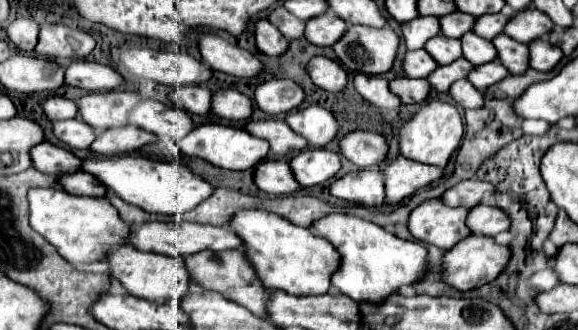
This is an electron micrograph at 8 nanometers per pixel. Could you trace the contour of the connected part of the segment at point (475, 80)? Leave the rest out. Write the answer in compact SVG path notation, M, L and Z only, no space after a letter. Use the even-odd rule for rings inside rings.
M491 61L491 63L483 63L483 65L473 67L467 75L467 81L471 81L481 91L483 87L489 87L491 83L497 83L499 79L503 79L503 75L509 75L507 69L501 63Z

